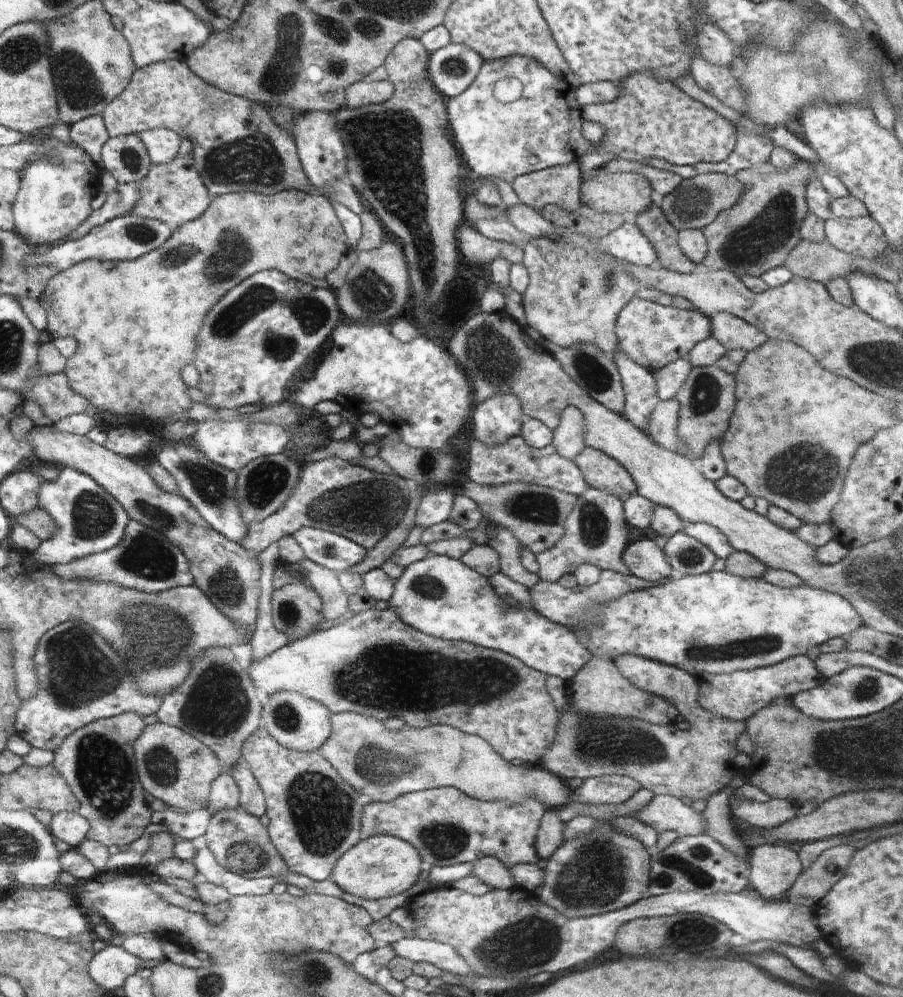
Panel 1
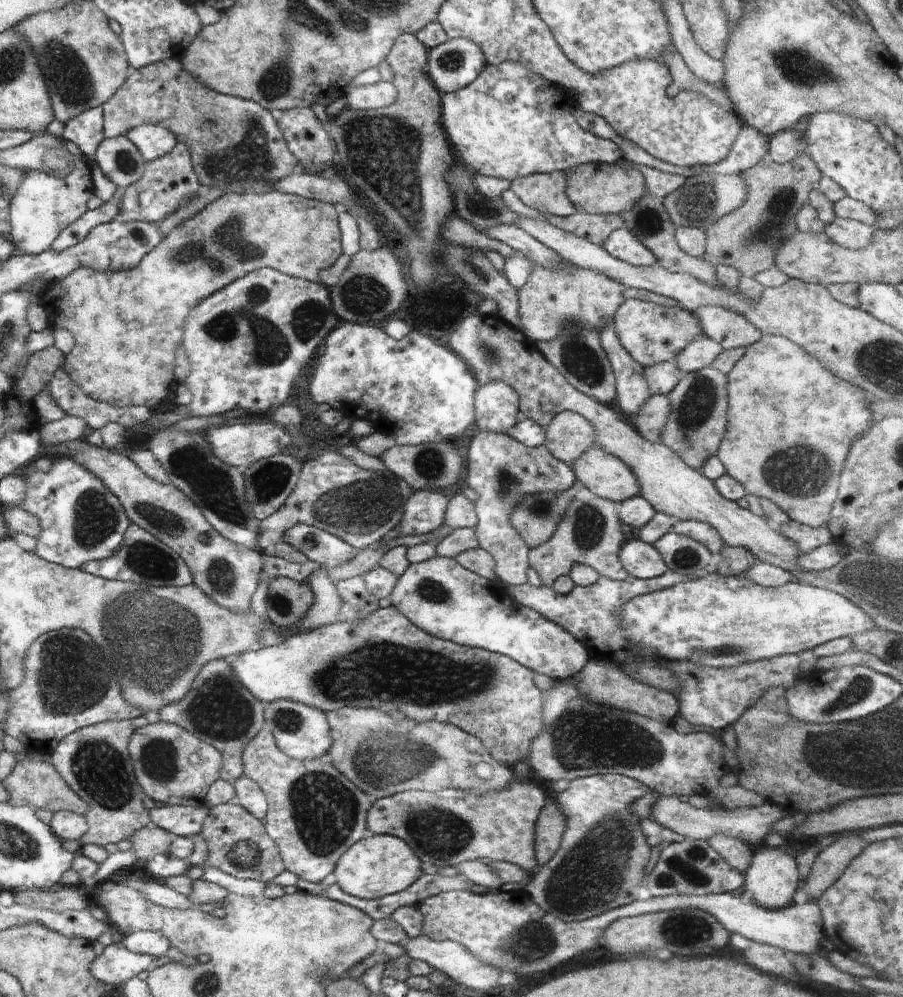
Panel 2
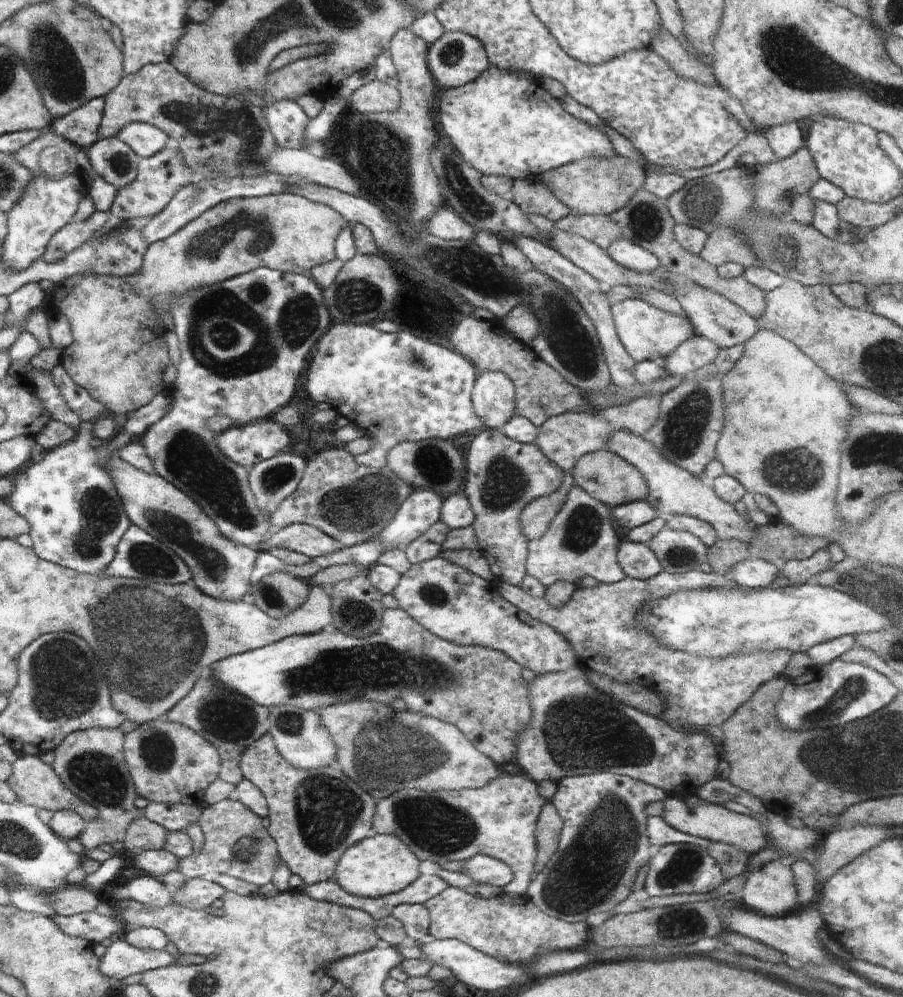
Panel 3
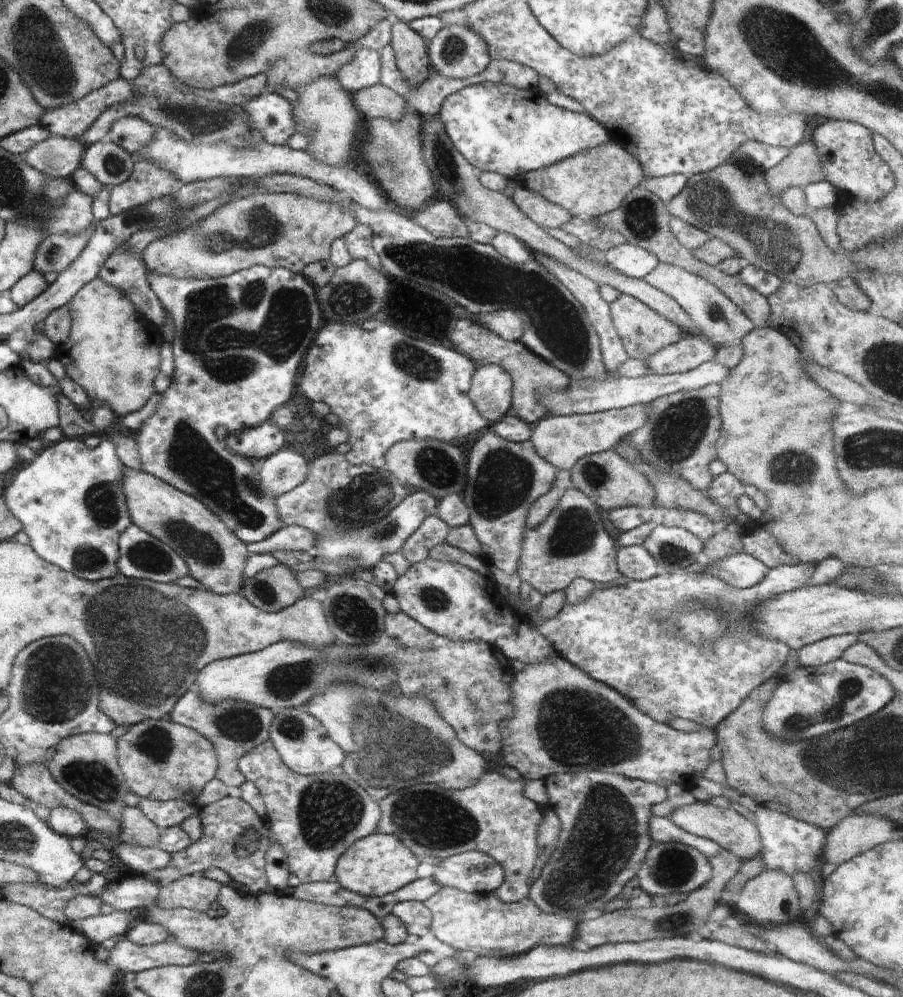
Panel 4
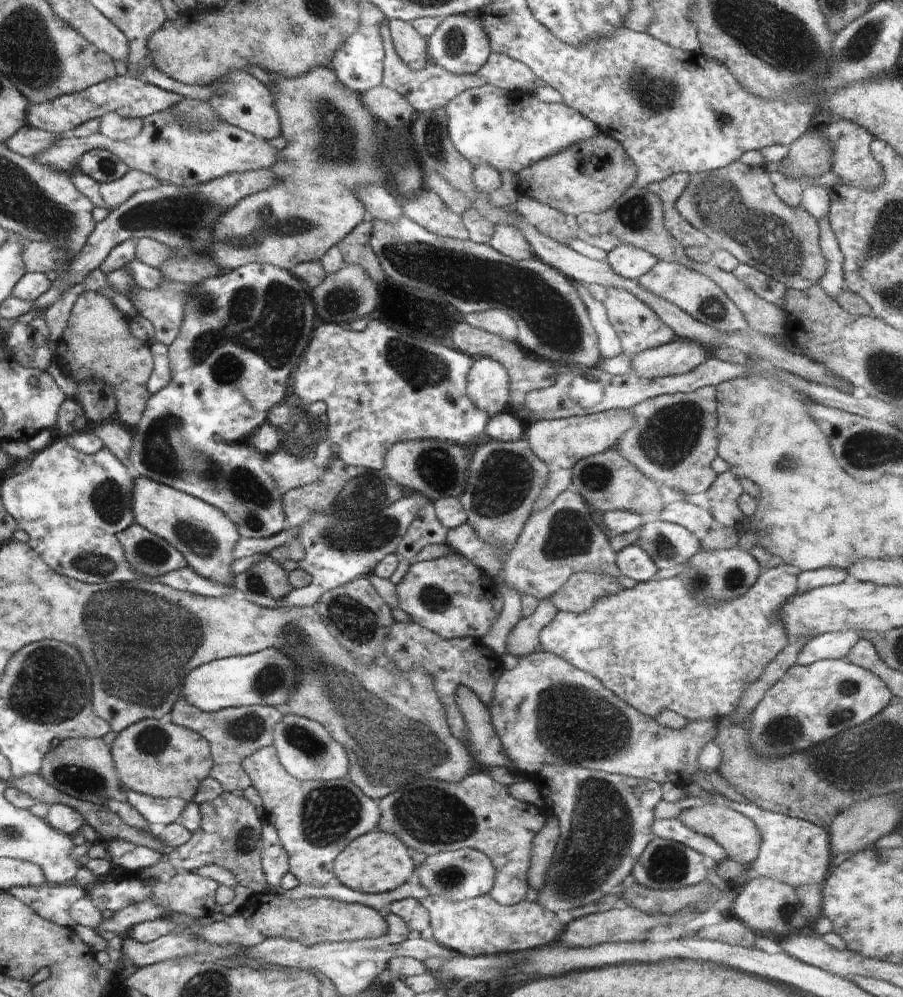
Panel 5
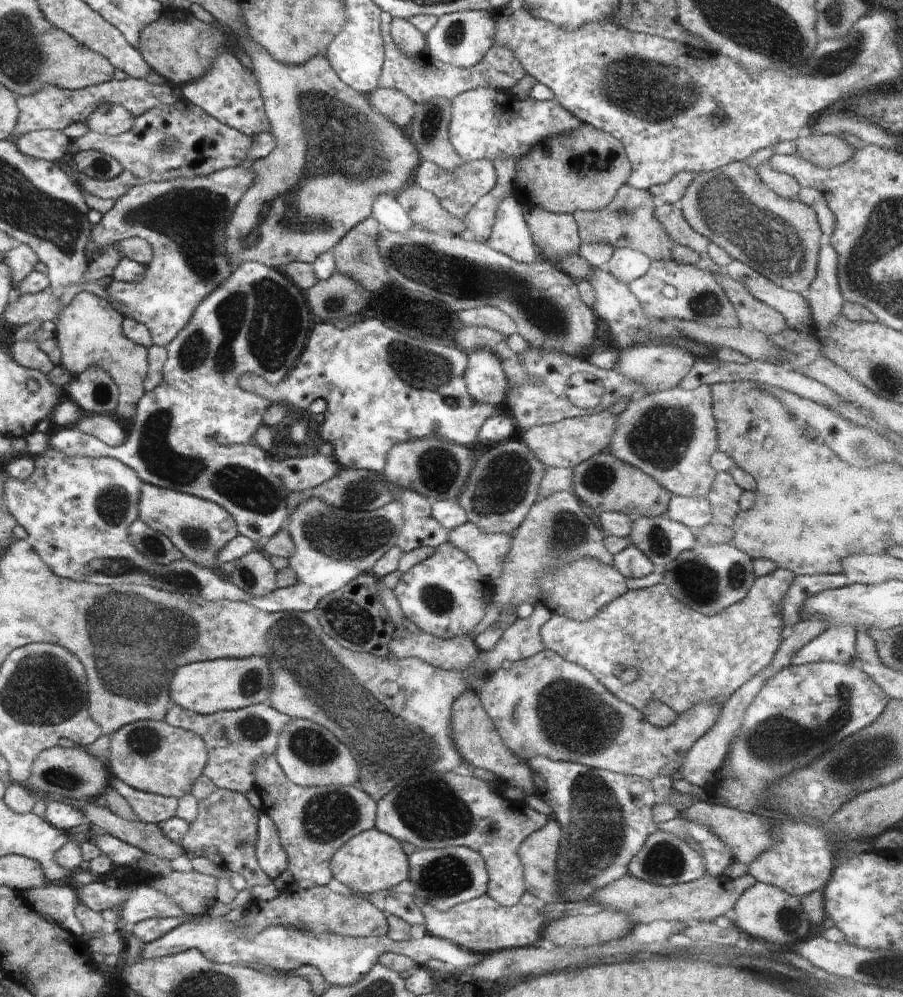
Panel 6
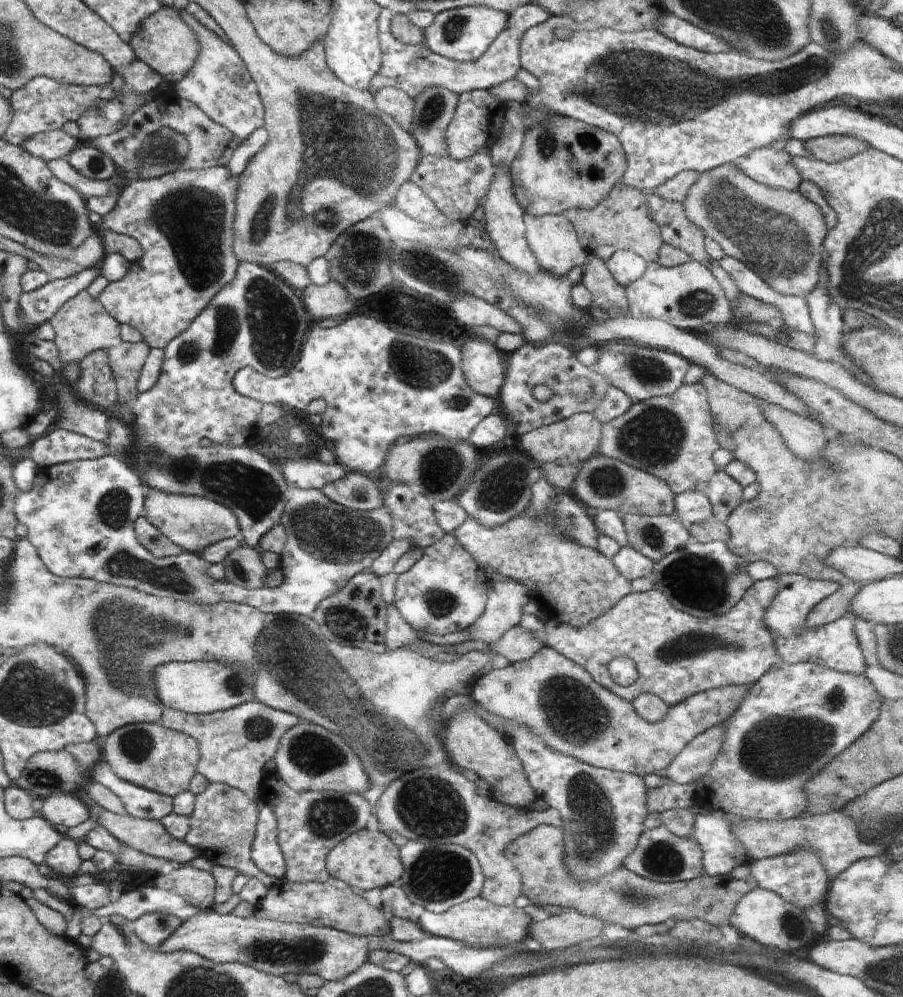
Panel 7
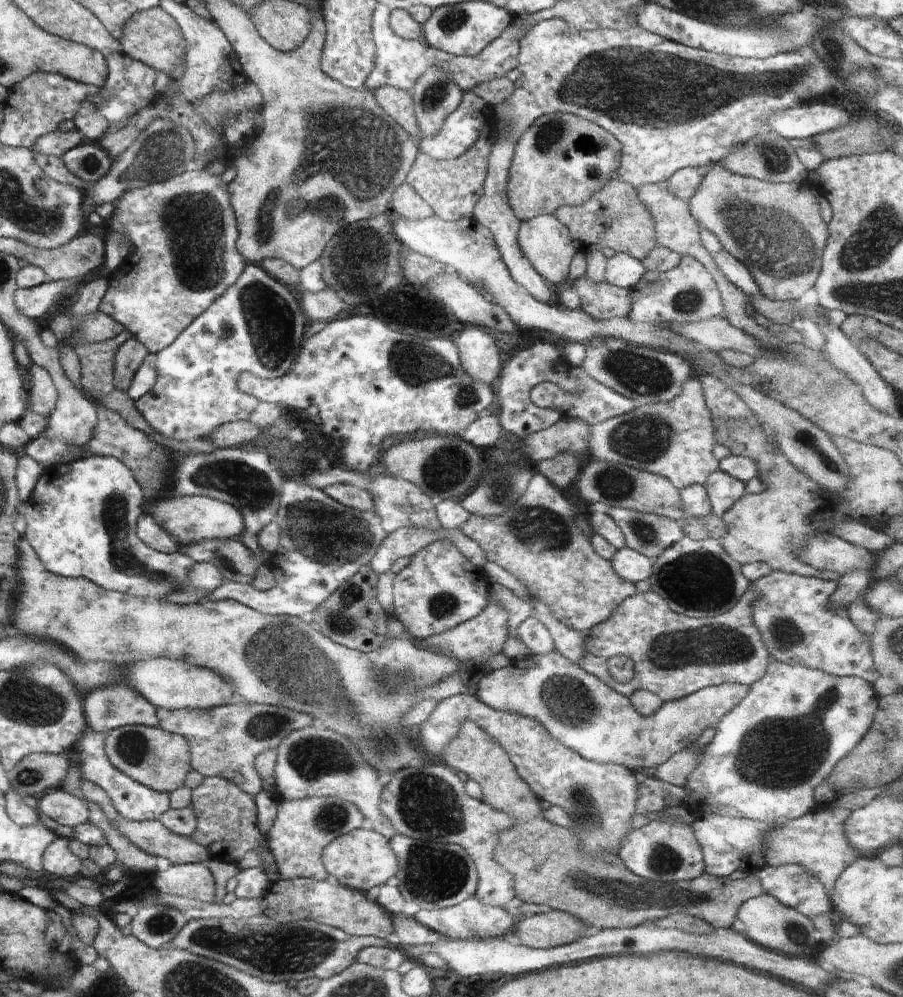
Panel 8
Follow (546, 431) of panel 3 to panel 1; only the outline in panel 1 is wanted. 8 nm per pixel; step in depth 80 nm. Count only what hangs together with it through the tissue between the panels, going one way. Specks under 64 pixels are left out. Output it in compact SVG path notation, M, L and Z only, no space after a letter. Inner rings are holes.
M666 400L652 412L648 428L644 430L659 446L686 457L691 448L683 439L679 440L679 401ZM567 407L561 414L560 425L553 431L551 443L556 453L574 461L585 448L583 440L584 420L580 410Z

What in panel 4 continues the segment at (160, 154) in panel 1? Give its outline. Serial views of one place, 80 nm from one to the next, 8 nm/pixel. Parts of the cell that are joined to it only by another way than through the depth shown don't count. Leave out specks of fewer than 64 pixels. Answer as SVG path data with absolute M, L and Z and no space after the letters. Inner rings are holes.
M124 116L112 124L107 140L119 145L128 153L138 152L152 140L152 125L138 116Z

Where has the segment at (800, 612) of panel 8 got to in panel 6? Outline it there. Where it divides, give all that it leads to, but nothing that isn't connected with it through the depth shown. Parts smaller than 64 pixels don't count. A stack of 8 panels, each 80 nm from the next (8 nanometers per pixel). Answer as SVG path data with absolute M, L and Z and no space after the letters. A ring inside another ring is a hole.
M818 574L816 576L800 576L794 575L792 583L788 586L782 604L780 604L780 612L782 612L782 620L784 620L785 631L789 632L798 622L798 612L804 610L804 604L812 598L818 596L820 592L828 592L828 590L836 590L846 585L850 585L850 580L843 574ZM832 624L820 636L796 650L790 665L820 662L852 665L856 660L856 632L848 624Z

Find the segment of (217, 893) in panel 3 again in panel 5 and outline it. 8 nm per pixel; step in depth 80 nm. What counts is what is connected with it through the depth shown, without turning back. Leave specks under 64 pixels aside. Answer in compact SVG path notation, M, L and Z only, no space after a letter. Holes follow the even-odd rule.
M177 870L166 882L151 881L156 902L176 912L200 919L211 914L220 884L196 872Z

